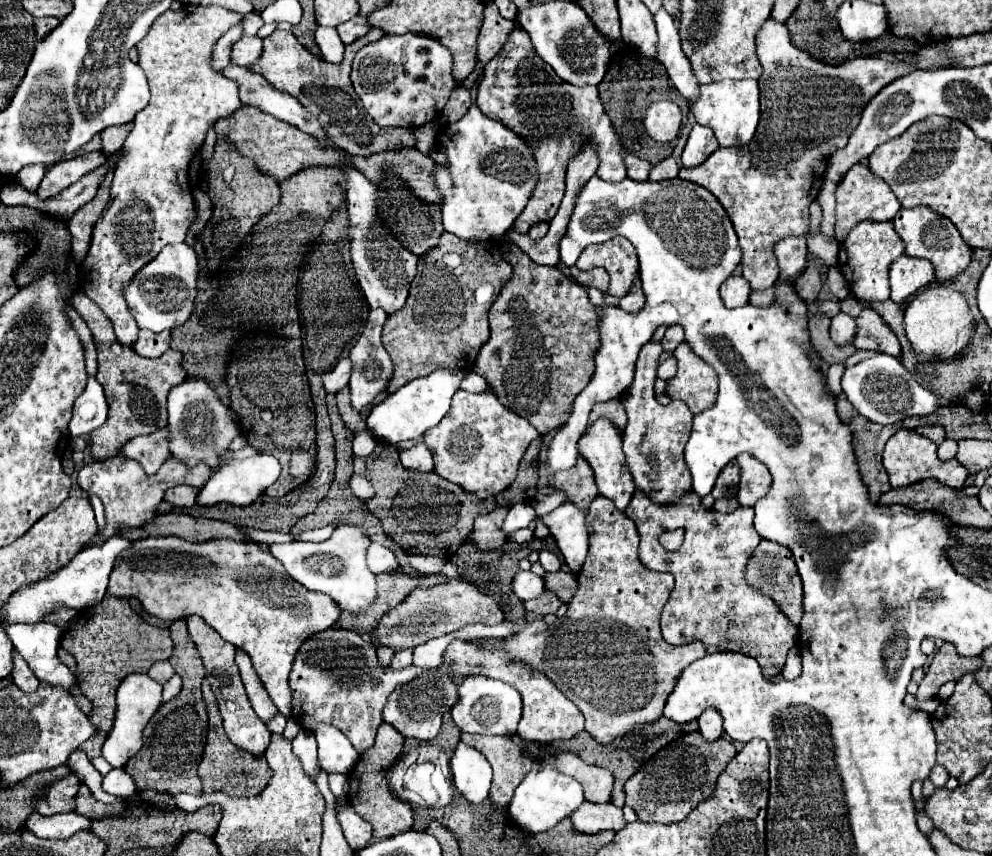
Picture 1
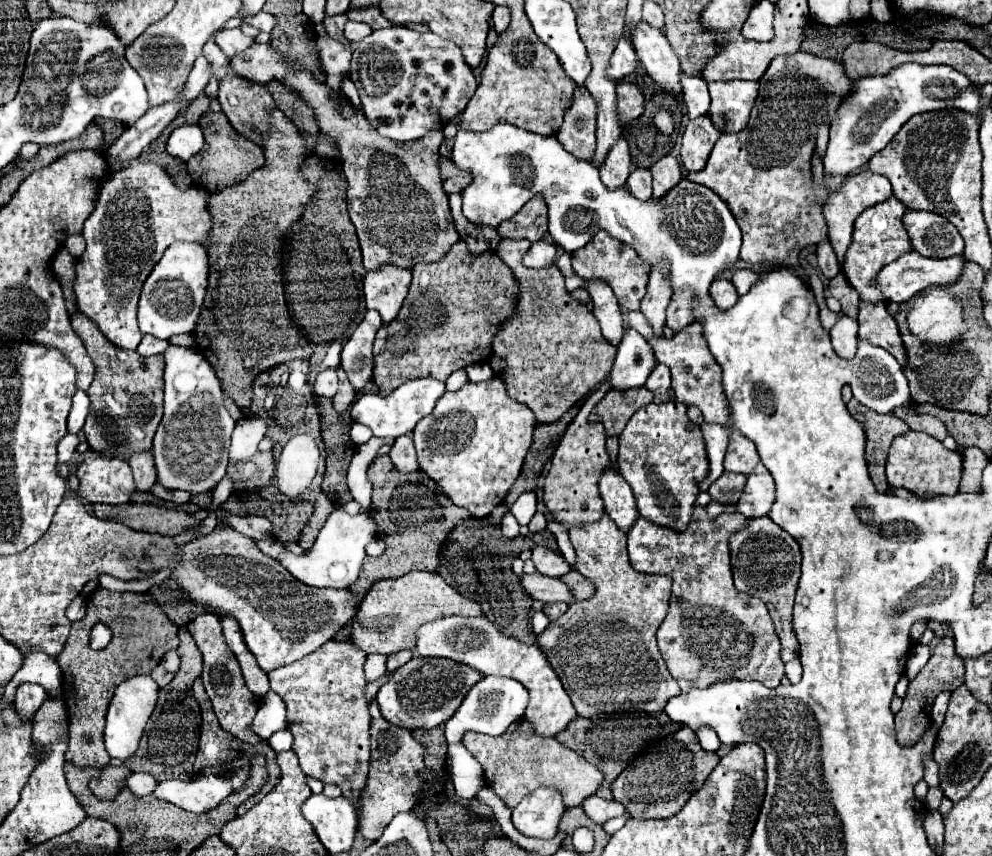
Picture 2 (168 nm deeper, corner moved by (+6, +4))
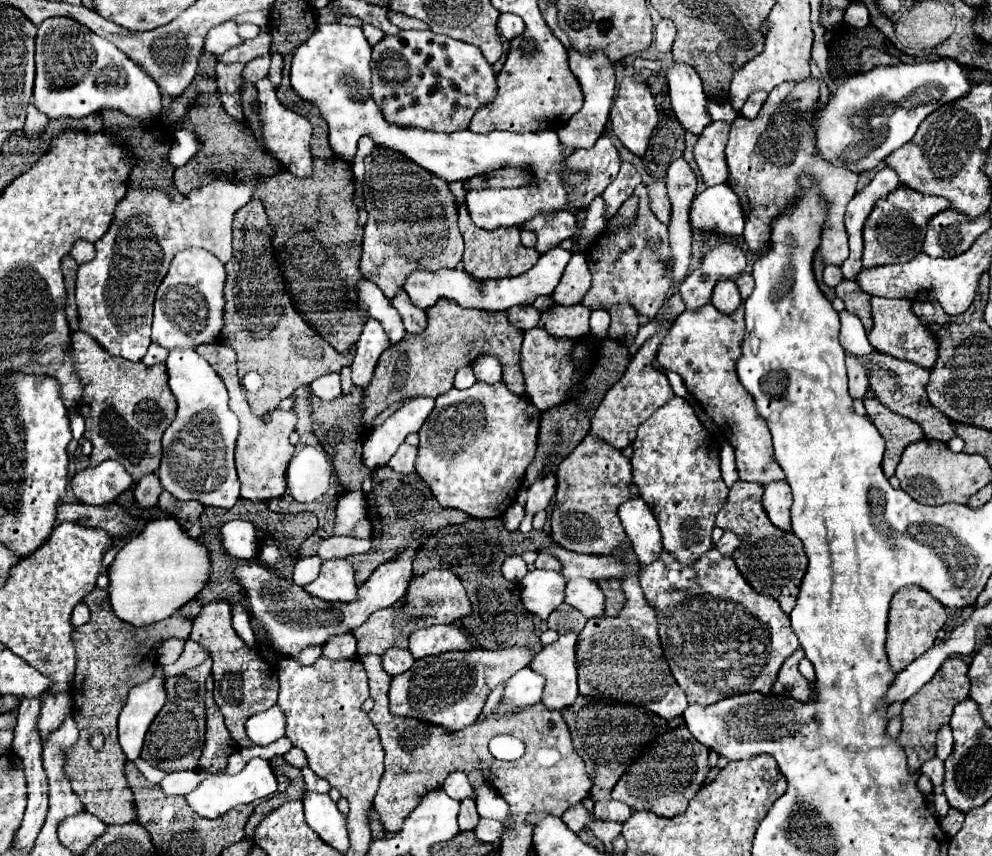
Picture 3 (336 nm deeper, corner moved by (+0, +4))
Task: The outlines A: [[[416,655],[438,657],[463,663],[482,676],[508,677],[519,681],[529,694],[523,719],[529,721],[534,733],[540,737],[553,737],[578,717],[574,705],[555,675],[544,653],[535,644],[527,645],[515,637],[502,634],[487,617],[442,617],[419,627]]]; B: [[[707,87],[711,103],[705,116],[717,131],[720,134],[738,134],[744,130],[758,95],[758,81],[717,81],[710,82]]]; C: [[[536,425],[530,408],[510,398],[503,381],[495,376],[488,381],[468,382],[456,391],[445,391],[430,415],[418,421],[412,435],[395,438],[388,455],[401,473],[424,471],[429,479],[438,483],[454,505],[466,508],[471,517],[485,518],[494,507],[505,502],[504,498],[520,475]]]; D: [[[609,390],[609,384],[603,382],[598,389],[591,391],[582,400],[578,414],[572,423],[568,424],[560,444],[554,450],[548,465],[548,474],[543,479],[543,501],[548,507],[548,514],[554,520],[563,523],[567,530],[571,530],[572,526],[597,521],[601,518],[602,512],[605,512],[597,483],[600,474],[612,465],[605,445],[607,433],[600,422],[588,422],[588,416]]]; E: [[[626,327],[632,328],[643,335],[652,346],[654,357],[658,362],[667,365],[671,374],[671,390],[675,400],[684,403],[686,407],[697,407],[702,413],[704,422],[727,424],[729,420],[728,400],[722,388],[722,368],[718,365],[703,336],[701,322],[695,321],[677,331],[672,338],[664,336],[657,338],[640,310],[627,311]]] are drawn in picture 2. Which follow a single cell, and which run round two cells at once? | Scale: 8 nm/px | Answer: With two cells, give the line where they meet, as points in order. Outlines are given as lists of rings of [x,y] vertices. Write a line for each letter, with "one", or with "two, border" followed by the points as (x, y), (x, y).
A: one
B: one
C: two, border (412, 435), (415, 452), (419, 469)
D: one
E: one

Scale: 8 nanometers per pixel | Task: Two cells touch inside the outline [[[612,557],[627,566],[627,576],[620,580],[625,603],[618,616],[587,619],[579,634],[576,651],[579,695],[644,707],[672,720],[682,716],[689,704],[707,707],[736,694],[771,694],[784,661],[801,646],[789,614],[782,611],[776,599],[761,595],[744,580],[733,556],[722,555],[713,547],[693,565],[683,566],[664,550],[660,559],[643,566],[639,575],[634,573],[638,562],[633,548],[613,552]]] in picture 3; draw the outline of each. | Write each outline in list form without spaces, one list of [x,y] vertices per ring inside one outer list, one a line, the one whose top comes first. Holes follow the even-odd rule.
[[[714,547],[688,566],[683,566],[664,550],[660,559],[643,566],[638,576],[646,601],[656,609],[664,657],[689,704],[707,707],[736,694],[771,694],[772,684],[775,684],[784,661],[801,648],[789,614],[782,611],[776,599],[761,595],[744,580],[733,556],[722,555]]]
[[[625,548],[613,552],[612,557],[627,566],[627,576],[620,580],[625,603],[618,616],[587,619],[579,634],[576,651],[579,695],[609,698],[644,707],[667,720],[680,717],[689,706],[687,695],[678,686],[664,657],[658,636],[656,609],[649,606],[639,576],[634,573],[638,564],[636,554],[633,548]]]

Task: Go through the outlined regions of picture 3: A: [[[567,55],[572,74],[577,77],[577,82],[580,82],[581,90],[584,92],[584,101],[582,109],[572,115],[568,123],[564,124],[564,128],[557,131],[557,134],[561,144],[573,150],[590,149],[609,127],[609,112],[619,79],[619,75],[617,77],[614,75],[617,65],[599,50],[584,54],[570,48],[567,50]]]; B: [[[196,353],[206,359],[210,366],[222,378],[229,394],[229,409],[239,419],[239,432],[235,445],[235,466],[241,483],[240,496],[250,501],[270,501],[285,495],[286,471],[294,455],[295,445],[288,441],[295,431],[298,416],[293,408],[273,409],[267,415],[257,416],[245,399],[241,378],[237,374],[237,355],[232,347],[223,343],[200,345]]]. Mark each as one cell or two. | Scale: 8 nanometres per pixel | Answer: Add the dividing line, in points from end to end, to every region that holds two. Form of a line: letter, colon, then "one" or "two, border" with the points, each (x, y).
A: one
B: one

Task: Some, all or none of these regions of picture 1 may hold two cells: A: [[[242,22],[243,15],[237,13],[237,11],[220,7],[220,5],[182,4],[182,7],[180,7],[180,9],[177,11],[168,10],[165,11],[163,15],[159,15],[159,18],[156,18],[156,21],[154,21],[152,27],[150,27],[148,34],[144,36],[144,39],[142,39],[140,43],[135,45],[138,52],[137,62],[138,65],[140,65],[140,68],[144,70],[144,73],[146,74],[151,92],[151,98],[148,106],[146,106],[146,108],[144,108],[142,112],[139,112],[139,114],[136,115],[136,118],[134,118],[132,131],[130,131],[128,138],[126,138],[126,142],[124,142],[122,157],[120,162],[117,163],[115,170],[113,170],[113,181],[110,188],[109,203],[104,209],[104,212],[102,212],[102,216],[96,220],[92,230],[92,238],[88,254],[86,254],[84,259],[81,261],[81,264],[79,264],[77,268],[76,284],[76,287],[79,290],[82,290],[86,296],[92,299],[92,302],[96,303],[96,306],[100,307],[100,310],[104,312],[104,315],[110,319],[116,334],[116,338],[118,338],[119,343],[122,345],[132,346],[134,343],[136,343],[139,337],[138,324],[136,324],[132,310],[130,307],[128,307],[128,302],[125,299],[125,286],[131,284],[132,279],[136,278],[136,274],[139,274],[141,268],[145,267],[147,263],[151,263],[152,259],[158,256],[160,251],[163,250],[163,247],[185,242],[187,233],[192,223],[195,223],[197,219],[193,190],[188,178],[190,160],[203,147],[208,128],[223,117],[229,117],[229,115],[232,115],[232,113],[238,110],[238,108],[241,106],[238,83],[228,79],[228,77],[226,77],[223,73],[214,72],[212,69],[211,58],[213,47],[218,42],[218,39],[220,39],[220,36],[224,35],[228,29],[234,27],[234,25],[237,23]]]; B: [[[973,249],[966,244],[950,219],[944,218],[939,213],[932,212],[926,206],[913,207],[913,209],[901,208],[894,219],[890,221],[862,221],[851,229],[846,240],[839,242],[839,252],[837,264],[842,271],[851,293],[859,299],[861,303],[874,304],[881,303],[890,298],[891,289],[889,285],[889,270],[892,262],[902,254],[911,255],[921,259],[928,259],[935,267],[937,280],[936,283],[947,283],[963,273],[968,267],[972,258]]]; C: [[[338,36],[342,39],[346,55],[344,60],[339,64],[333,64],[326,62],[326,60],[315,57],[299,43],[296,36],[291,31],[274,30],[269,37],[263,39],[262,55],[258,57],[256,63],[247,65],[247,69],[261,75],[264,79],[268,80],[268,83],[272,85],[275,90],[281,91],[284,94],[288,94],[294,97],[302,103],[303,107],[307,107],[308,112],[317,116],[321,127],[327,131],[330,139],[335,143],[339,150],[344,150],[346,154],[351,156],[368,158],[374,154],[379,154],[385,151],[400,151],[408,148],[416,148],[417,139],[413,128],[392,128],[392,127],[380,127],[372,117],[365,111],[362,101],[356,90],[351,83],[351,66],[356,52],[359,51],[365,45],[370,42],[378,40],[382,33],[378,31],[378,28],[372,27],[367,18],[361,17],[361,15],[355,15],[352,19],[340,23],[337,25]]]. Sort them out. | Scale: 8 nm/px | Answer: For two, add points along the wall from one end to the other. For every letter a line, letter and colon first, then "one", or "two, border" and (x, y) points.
A: one
B: two, border (891, 220), (893, 228), (904, 244), (905, 253)
C: two, border (372, 27), (364, 36), (345, 46)

